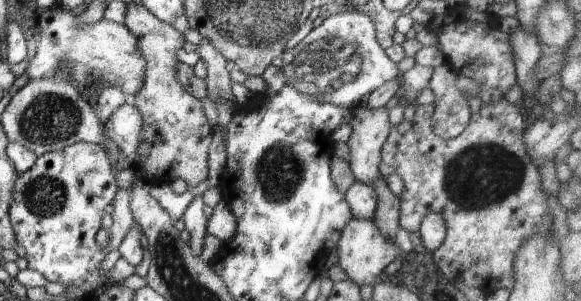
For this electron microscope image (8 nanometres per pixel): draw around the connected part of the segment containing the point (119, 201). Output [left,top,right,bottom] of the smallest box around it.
[103,188,135,254]

